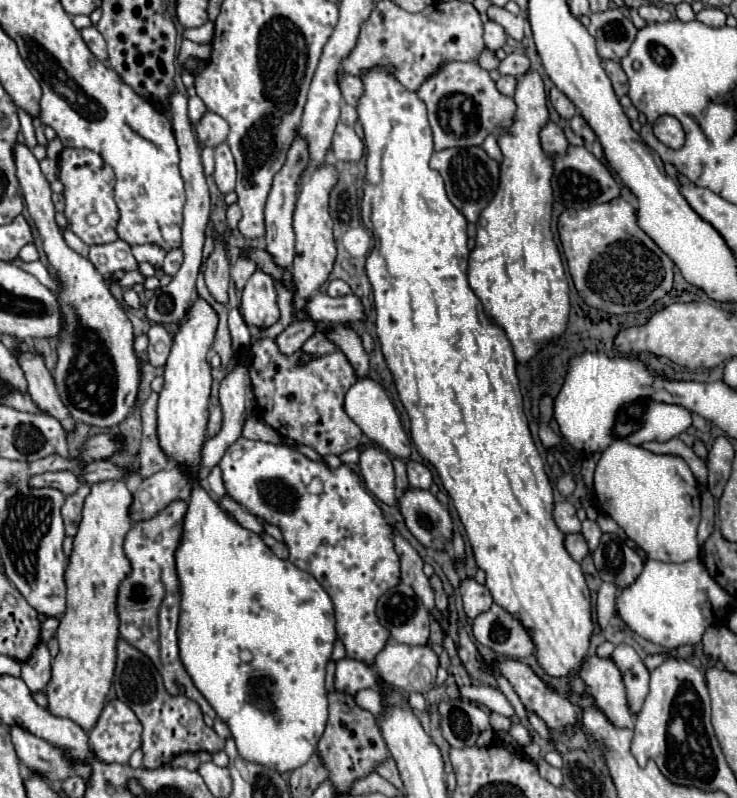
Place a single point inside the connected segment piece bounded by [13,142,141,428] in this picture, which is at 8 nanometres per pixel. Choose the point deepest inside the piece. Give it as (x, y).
(97, 375)

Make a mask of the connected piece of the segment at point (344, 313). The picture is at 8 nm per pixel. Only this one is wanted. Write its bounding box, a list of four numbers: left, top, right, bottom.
[305,294,365,324]

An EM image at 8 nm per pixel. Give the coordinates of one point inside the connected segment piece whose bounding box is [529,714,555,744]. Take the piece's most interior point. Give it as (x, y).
(536, 722)

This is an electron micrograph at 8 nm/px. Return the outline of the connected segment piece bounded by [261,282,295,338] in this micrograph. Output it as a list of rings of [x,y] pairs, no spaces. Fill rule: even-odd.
[[[275,282],[275,288],[277,288],[277,302],[279,302],[279,308],[281,308],[281,320],[277,324],[273,324],[271,328],[261,330],[263,336],[267,336],[267,338],[275,338],[277,334],[281,334],[293,322],[293,312],[295,312],[293,294],[281,282]]]

